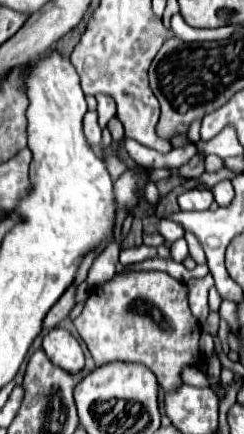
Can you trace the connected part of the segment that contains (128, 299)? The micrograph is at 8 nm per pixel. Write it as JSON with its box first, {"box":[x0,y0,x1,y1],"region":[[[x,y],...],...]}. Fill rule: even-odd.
{"box":[74,271,202,393],"region":[[[134,271],[128,275],[116,275],[114,279],[92,291],[84,311],[74,319],[74,327],[82,341],[88,345],[96,367],[114,361],[142,363],[156,375],[158,385],[164,389],[164,393],[176,391],[176,387],[184,385],[182,371],[186,367],[198,369],[202,363],[202,353],[198,347],[200,323],[188,309],[188,289],[182,281],[176,281],[164,271]]]}

